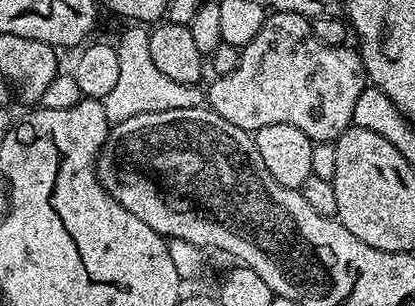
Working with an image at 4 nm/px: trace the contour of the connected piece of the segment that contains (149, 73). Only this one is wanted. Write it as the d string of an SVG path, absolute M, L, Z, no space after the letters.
M133 24L128 28L130 30L123 31L121 39L115 42L119 52L119 80L103 100L110 124L131 120L131 116L140 114L158 114L171 108L195 108L202 105L203 90L200 85L179 84L155 68L155 60L151 60L149 30L141 24Z

